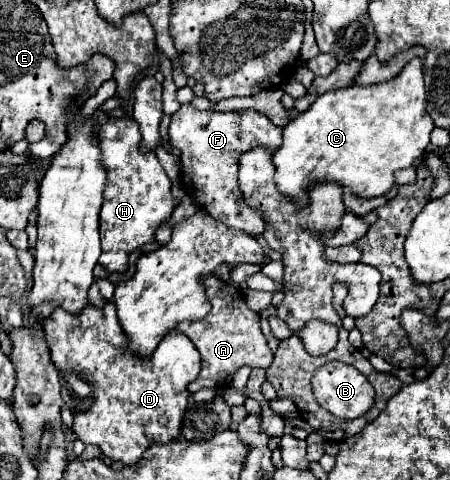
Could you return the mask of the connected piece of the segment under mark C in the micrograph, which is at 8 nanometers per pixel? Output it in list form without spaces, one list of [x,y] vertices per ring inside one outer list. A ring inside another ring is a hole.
[[[414,57],[402,69],[402,73],[388,83],[372,87],[344,87],[340,91],[324,93],[306,113],[300,113],[284,127],[284,143],[272,157],[276,167],[276,189],[294,201],[298,209],[308,205],[310,187],[326,181],[338,183],[360,199],[384,195],[394,185],[394,173],[418,161],[430,143],[430,131],[434,129],[434,123],[424,111],[424,103],[426,89],[422,79],[422,63],[418,57]]]

